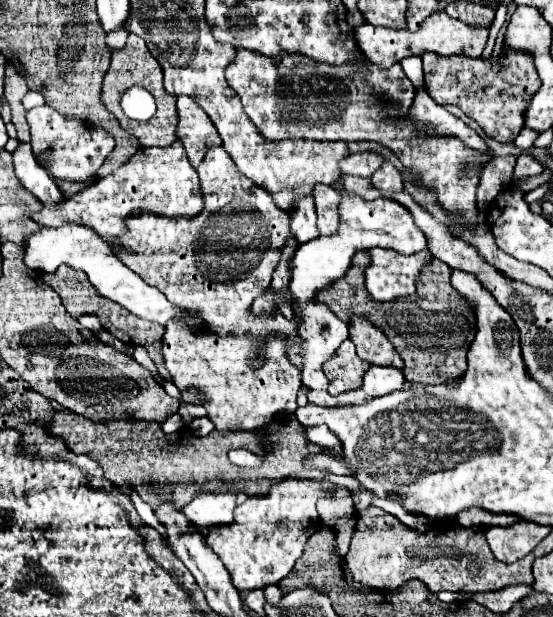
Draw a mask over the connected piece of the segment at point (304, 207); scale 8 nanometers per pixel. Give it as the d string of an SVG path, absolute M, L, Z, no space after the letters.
M310 196L306 200L300 200L300 204L296 204L296 216L292 216L290 232L298 244L304 244L320 236L316 226L316 208Z

